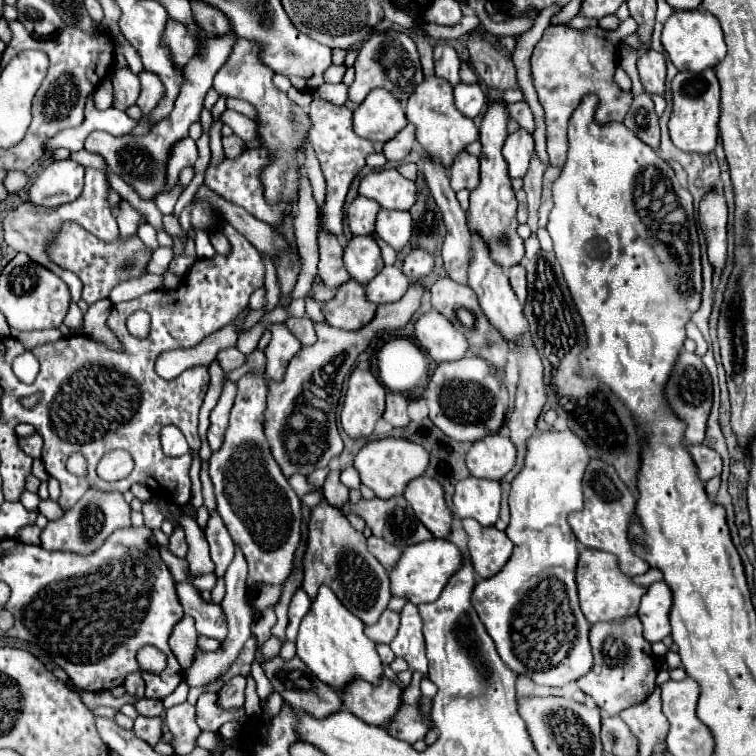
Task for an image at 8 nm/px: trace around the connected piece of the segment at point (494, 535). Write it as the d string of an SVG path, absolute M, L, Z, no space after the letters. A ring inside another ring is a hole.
M471 518L463 520L461 524L463 530L469 534L467 552L473 562L473 568L479 572L481 578L491 578L509 560L513 542L507 538L505 532L497 530L495 526L485 528Z

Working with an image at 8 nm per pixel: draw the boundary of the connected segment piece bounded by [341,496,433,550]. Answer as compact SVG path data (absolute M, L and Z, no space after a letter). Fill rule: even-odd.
M395 496L393 500L381 500L381 498L363 500L361 498L355 504L347 500L341 512L357 514L371 528L373 536L379 536L401 550L433 538L433 534L417 520L417 516L413 514L411 506L407 504L403 496Z

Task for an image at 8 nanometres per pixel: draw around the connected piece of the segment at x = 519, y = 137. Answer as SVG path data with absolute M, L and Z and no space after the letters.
M517 130L517 132L507 136L507 140L503 144L503 158L509 164L509 176L511 178L523 178L525 176L533 148L535 148L535 142L533 142L533 136L529 132Z

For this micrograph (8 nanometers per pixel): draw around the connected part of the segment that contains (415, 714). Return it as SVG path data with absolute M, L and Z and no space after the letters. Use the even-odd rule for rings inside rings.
M414 671L411 684L403 690L403 706L401 712L393 718L393 724L389 724L389 734L397 740L403 740L407 744L415 744L417 740L423 740L429 732L429 720L421 716L421 690L420 683L423 674Z

